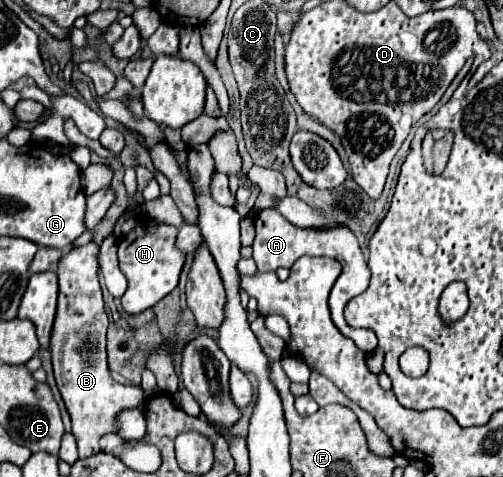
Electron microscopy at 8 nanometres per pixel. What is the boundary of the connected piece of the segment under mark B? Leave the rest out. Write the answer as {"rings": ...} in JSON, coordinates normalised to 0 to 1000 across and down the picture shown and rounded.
{"rings":[[[183,505],[163,518],[143,518],[115,551],[115,656],[99,711],[99,740],[107,765],[107,790],[119,811],[131,857],[143,874],[143,908],[155,925],[159,958],[175,958],[199,945],[195,920],[211,908],[227,908],[227,878],[243,857],[274,853],[286,841],[278,807],[239,807],[215,782],[211,761],[211,690],[215,660],[199,606],[199,509]]]}

